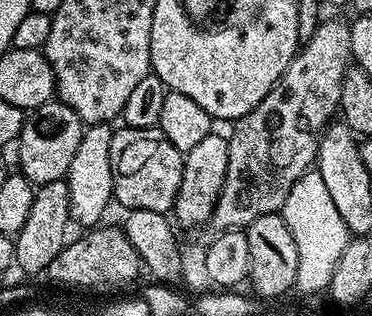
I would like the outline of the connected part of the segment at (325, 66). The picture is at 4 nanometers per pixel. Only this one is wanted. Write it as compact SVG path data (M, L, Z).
M322 20L317 26L315 35L298 48L297 54L283 71L283 75L267 91L267 95L247 114L236 122L237 130L228 134L229 158L227 159L227 175L223 183L223 191L217 200L213 212L212 228L217 231L226 229L244 230L259 215L280 213L285 205L291 187L297 180L310 172L317 159L317 143L319 134L330 124L329 117L341 104L341 84L343 75L350 69L353 61L351 51L350 22Z

